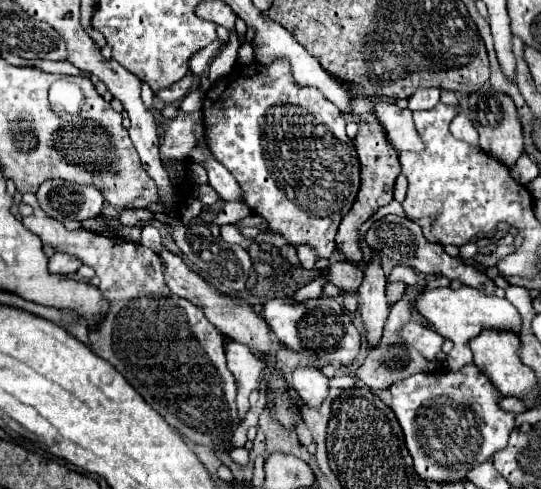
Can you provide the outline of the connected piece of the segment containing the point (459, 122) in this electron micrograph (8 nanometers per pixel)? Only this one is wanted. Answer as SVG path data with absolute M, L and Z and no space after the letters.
M466 98L460 102L460 108L462 108L462 112L452 120L450 132L452 132L458 140L464 140L464 142L474 144L476 148L480 148L480 144L478 144L478 132L476 132L476 128L472 126L472 122L468 120L468 114L464 112L464 110L466 110Z

